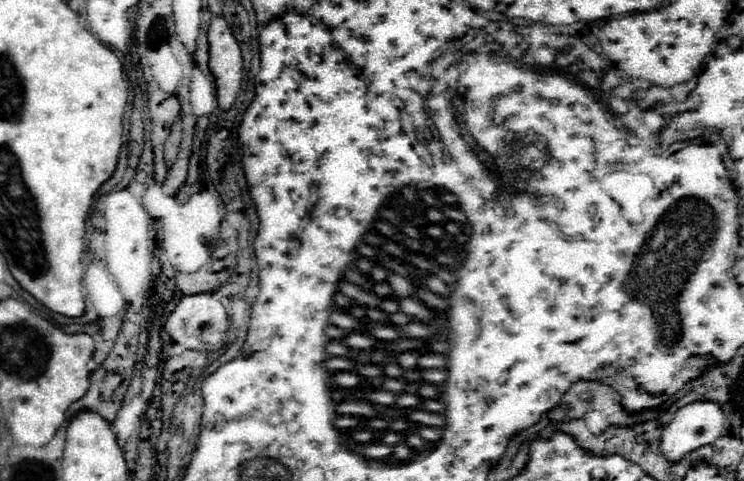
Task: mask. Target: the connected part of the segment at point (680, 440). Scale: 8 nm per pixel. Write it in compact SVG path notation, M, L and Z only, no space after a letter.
M693 401L681 407L663 429L661 453L669 461L681 461L687 453L713 443L725 425L725 415L717 403Z

